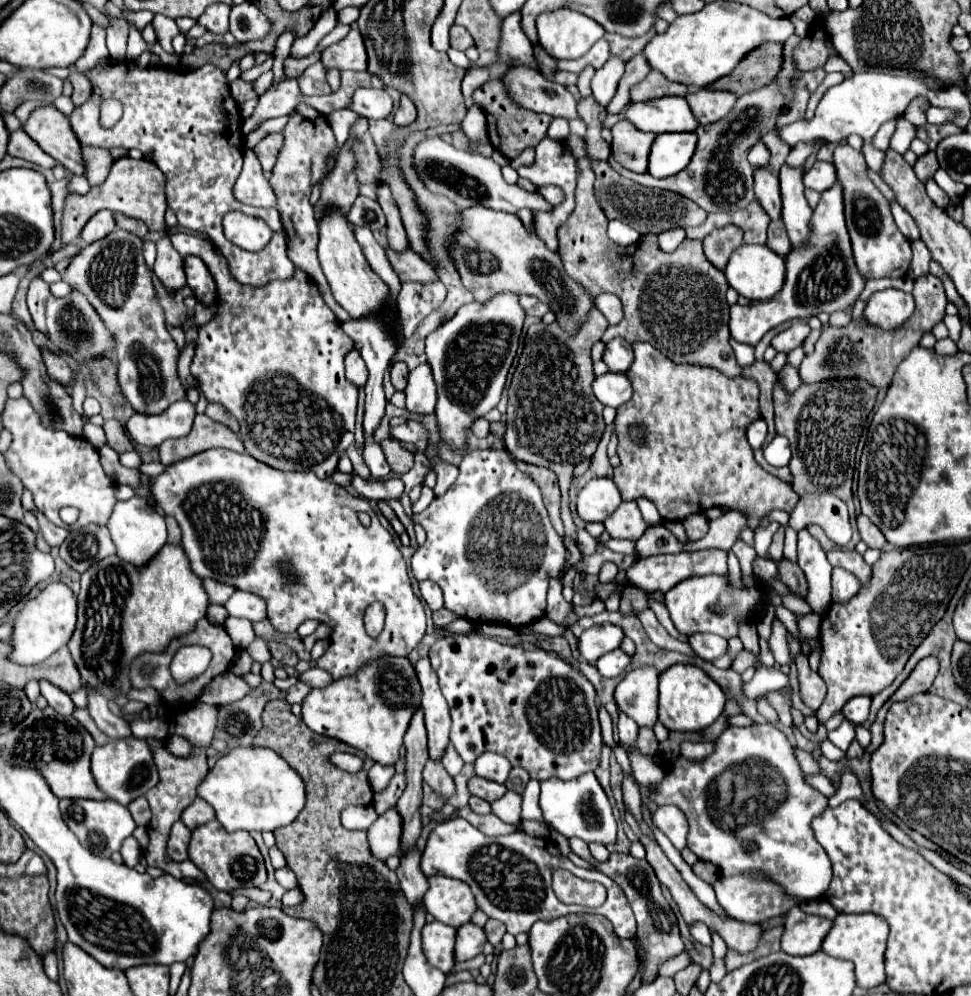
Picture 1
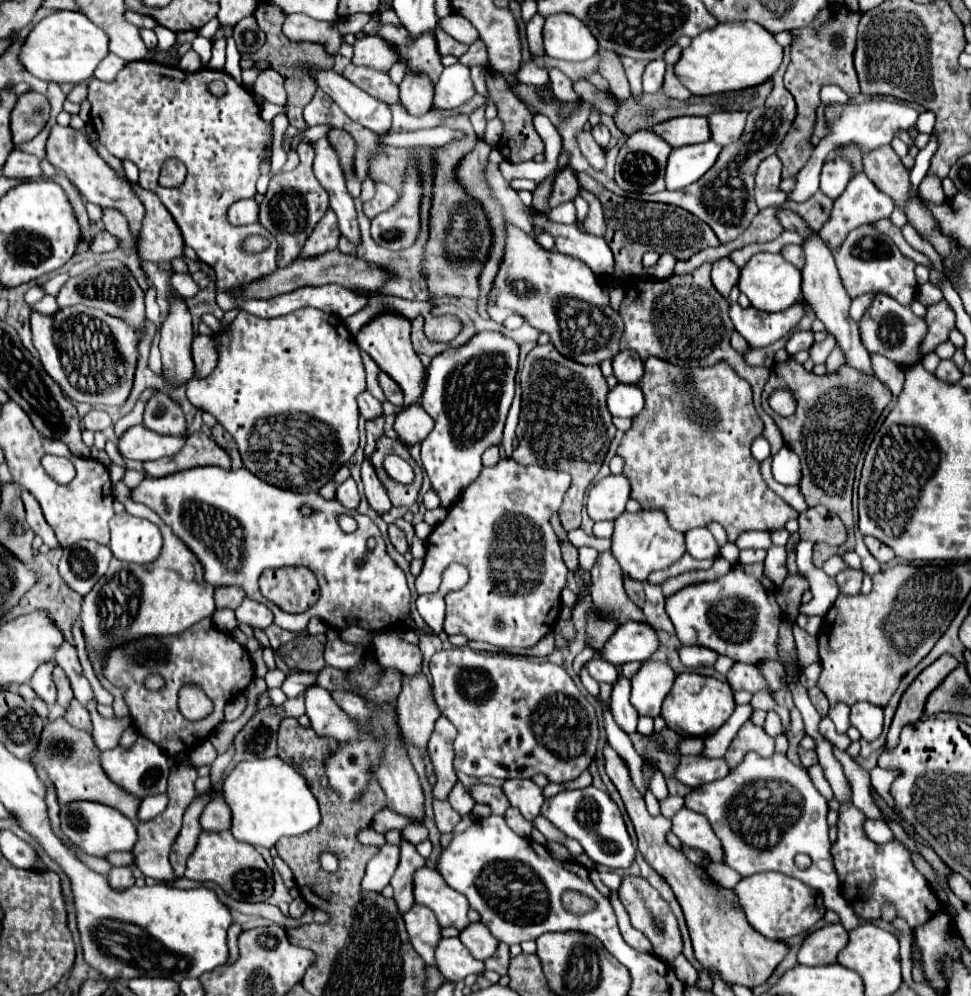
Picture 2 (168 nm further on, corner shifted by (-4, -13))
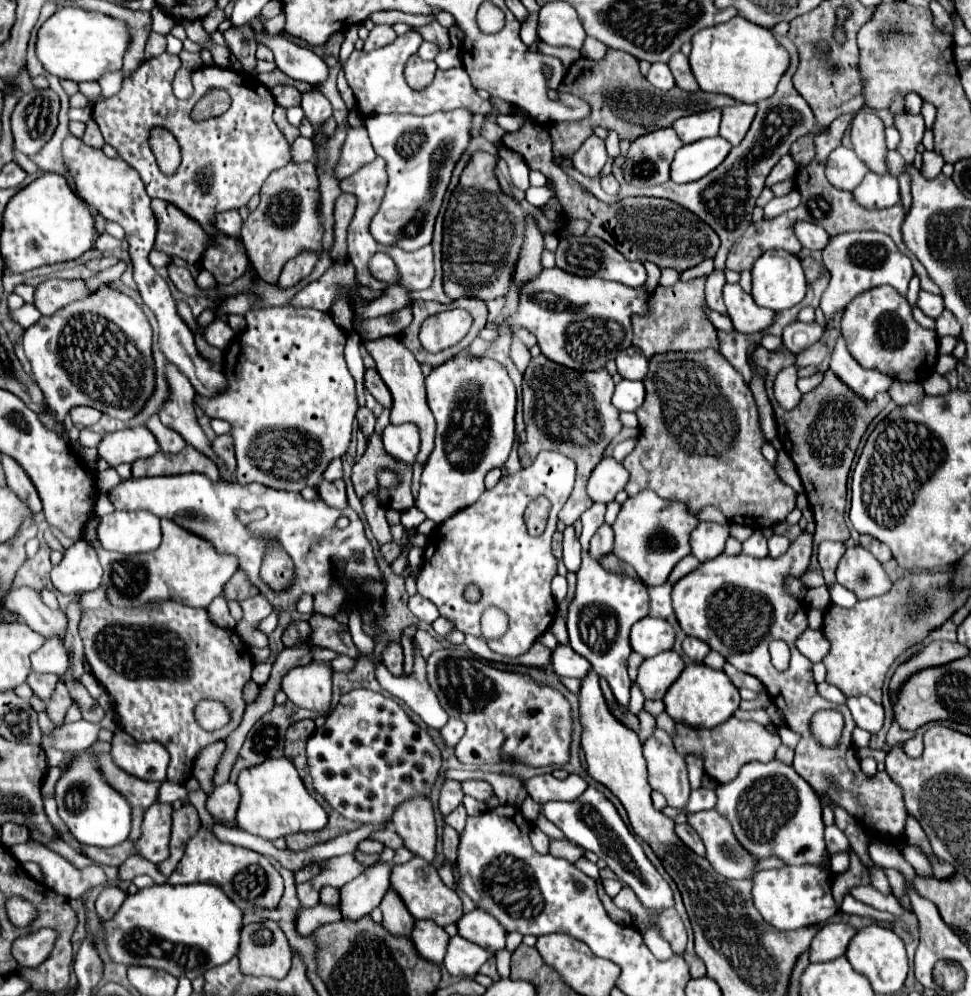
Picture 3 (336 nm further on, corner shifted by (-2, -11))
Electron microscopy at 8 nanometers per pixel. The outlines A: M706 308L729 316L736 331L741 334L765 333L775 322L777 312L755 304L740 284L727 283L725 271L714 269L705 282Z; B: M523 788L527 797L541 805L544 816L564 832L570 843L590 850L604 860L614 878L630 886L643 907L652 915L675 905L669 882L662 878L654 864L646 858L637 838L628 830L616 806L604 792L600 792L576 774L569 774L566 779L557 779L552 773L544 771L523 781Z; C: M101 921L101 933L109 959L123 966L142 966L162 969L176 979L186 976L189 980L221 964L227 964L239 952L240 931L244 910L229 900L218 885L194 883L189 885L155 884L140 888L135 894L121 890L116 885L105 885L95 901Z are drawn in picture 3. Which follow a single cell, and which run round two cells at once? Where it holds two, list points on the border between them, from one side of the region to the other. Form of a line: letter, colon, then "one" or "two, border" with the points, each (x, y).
A: two, border (726, 282), (722, 289), (722, 302), (727, 314)
B: two, border (590, 784), (575, 799), (555, 799), (546, 801), (541, 805)
C: two, border (128, 895), (113, 916), (101, 921)

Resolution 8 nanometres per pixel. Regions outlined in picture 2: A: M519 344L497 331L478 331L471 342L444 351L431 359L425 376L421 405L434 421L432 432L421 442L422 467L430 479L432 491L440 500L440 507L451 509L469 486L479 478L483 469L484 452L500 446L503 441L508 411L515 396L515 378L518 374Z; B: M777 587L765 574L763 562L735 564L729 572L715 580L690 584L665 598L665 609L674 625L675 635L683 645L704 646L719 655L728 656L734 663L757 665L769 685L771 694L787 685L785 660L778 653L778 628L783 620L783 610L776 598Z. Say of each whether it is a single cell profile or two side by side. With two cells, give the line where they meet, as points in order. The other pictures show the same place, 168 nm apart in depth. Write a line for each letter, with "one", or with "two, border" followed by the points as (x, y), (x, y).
A: one
B: two, border (757, 665), (760, 662), (774, 660), (783, 666)

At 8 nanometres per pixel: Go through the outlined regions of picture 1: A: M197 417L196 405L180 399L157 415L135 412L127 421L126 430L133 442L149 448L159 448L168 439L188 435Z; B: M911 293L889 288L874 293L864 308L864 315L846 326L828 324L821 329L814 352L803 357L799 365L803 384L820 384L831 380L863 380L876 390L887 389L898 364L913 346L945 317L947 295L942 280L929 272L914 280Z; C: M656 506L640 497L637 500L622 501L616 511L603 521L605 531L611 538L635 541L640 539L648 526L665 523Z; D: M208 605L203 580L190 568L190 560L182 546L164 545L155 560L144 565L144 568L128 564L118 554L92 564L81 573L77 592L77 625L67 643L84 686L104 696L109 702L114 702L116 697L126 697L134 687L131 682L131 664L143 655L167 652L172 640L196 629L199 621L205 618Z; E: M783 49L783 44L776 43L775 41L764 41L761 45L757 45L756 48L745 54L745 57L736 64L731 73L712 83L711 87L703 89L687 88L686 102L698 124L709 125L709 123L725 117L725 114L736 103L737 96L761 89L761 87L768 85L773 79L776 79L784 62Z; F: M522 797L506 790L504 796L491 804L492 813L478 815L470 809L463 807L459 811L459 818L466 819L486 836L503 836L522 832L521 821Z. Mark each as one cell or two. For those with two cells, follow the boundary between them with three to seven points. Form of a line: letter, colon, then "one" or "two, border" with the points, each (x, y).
A: one
B: two, border (911, 293), (914, 300), (913, 312), (903, 322), (893, 328), (883, 328), (863, 316)
C: two, border (636, 500), (635, 503), (639, 508), (642, 518), (649, 525)
D: one
E: two, border (710, 87), (727, 90), (736, 96)
F: two, border (491, 813), (508, 823), (519, 822)

